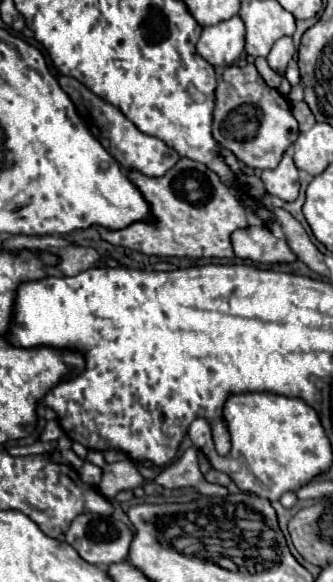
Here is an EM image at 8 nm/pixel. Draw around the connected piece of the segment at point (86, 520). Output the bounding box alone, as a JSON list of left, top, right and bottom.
[65,513,133,565]

